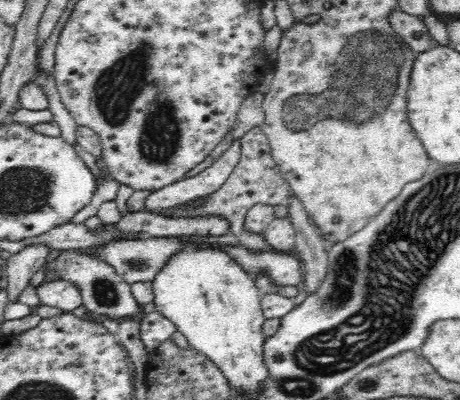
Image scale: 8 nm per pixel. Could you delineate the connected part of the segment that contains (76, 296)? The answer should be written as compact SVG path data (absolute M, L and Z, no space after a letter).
M61 278L43 282L37 287L37 296L41 304L58 307L64 312L79 313L83 307L79 289L71 281Z

